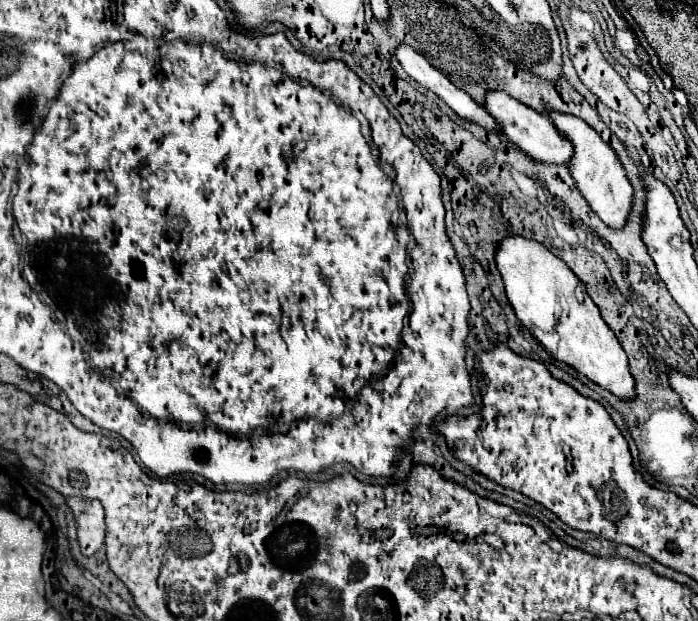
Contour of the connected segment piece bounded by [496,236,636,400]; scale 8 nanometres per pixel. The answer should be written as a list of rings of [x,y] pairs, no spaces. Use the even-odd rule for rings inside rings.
[[[510,236],[504,242],[500,242],[496,264],[506,286],[508,302],[514,308],[518,320],[528,330],[532,330],[532,326],[538,326],[544,332],[554,330],[560,336],[558,354],[556,354],[560,362],[572,366],[588,380],[612,392],[620,400],[636,398],[634,378],[628,370],[628,360],[624,356],[624,350],[620,348],[616,336],[610,332],[608,324],[604,324],[600,310],[596,308],[592,298],[584,292],[584,284],[580,284],[576,274],[558,256],[554,256],[548,248],[544,248],[534,240],[528,240],[522,236]],[[578,286],[580,286],[580,292],[576,292]],[[558,304],[561,307],[561,317],[557,323],[558,326],[552,322],[552,330],[550,330],[542,314],[546,314],[546,318],[556,320]]]

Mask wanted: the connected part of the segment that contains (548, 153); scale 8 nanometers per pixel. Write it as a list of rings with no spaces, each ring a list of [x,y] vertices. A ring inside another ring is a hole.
[[[488,90],[484,96],[484,110],[496,120],[500,132],[514,142],[522,152],[530,154],[536,160],[542,162],[552,162],[552,164],[568,164],[572,158],[572,146],[568,144],[566,138],[562,138],[558,134],[558,130],[554,128],[554,124],[550,122],[548,116],[524,106],[522,102],[514,100],[512,96],[508,96],[506,92],[500,90]]]

